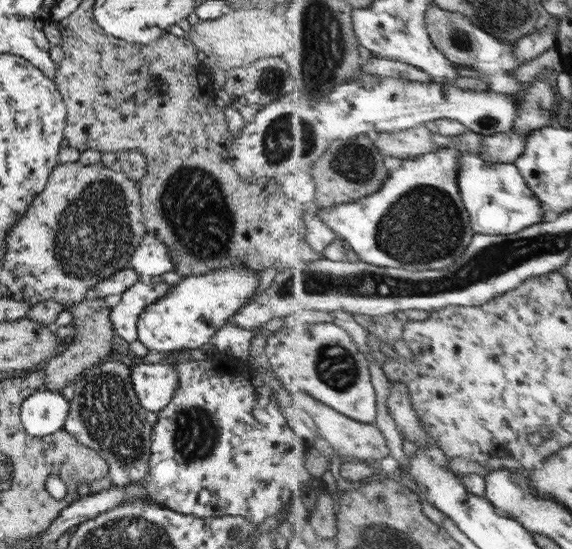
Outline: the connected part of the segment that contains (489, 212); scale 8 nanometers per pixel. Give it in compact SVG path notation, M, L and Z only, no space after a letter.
M466 152L459 161L461 161L459 188L472 214L472 224L476 234L501 236L520 234L525 229L550 219L541 200L529 188L527 180L516 164L487 161L479 153L469 152Z

